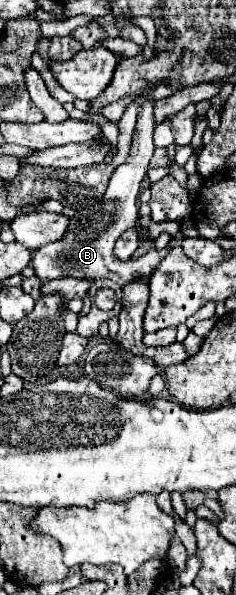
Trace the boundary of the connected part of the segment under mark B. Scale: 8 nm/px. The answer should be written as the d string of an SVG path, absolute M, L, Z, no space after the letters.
M149 99L145 103L145 107L141 109L139 117L137 117L137 127L135 127L135 137L131 143L131 153L127 157L127 161L123 165L119 165L111 179L109 179L109 187L99 203L99 207L91 209L91 211L77 211L75 217L71 217L67 233L59 239L59 241L51 241L47 245L43 245L41 249L35 251L33 255L33 267L35 267L35 275L39 279L61 279L61 277L77 277L77 279L87 279L87 281L97 281L97 279L111 279L117 285L125 285L127 281L131 281L131 277L135 277L135 273L143 273L143 277L149 279L149 275L153 273L153 269L159 265L159 261L173 249L177 247L177 239L173 237L167 247L163 247L163 251L149 251L147 255L133 259L133 261L119 261L113 255L113 245L115 239L135 227L137 223L137 197L139 197L139 185L149 169L149 161L153 155L153 129L155 129L155 121L153 121L153 99Z

